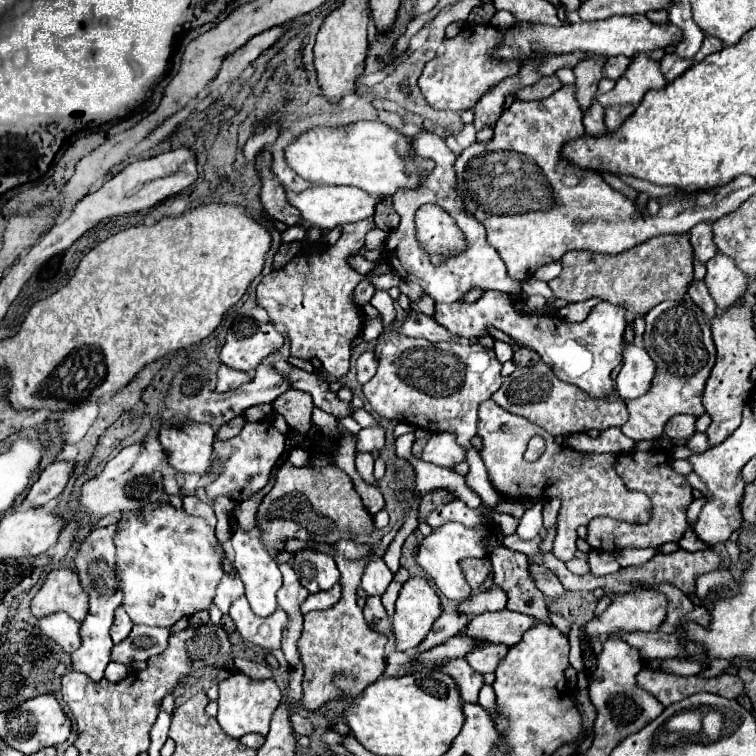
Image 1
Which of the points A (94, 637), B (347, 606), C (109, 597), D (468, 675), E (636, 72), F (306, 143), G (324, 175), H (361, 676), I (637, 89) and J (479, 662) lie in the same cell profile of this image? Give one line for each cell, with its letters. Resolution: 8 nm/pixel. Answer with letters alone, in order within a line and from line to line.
A C
B H
D
E I
F G
J

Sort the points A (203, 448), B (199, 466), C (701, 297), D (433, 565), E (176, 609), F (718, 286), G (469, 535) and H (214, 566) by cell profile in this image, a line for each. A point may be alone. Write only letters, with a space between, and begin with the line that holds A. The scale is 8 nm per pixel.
A B
C
D G
E H
F

